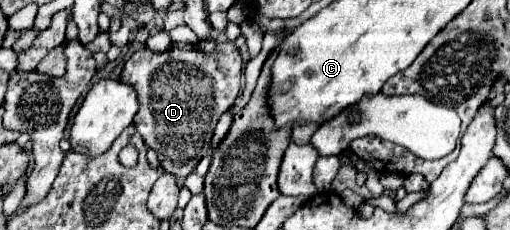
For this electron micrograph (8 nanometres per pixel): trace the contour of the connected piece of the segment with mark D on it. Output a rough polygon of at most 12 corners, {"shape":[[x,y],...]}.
{"shape":[[142,49],[122,81],[164,171],[186,177],[240,93],[240,53]]}

